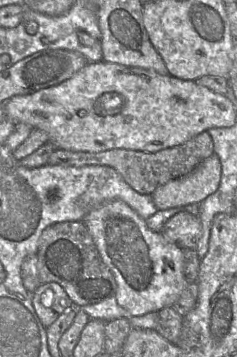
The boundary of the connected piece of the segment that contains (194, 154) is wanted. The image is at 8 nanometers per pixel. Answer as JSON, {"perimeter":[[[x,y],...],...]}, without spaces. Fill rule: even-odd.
{"perimeter":[[[208,131],[202,132],[189,141],[157,152],[112,149],[98,153],[75,152],[56,149],[47,164],[60,166],[108,166],[116,170],[124,181],[136,192],[151,195],[158,187],[191,173],[202,161],[214,154],[213,141]]]}

